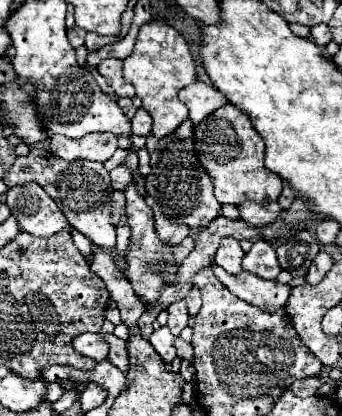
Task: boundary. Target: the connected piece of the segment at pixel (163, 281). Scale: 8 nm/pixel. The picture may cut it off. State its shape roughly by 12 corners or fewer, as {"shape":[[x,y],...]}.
{"shape":[[126,189],[132,237],[122,269],[136,297],[156,305],[176,283],[172,245],[156,235],[154,213]]}

